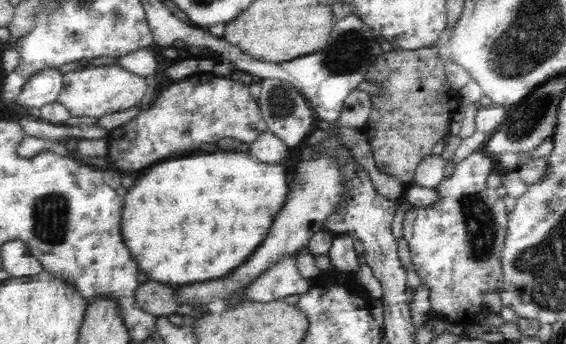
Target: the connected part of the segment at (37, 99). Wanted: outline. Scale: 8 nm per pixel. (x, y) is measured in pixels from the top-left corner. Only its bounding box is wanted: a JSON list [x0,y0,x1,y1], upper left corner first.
[16,68,63,109]

